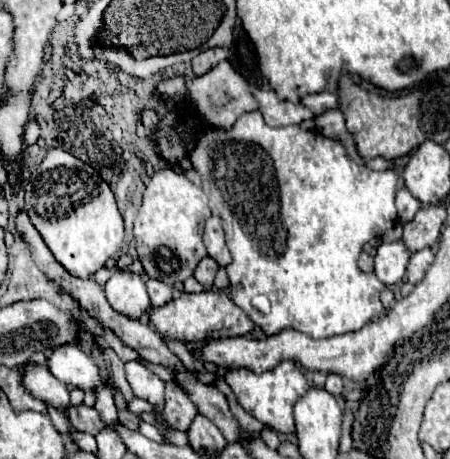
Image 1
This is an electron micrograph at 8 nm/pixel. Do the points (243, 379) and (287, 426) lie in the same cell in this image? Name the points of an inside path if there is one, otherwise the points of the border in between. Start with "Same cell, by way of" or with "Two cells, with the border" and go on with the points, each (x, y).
Same cell, by way of (264, 402), (266, 416)

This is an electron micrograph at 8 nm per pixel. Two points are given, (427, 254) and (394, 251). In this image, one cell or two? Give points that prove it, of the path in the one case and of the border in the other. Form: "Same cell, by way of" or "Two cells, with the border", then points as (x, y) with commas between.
Two cells, with the border (405, 280), (407, 264), (409, 263), (410, 257), (412, 255)

